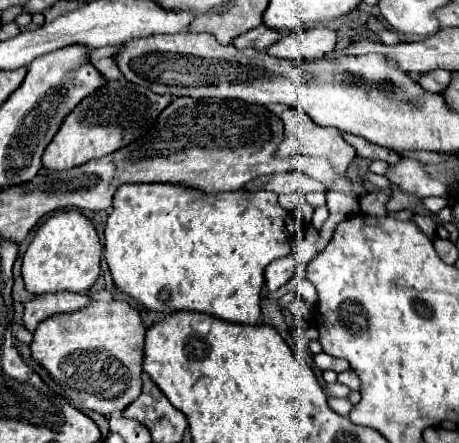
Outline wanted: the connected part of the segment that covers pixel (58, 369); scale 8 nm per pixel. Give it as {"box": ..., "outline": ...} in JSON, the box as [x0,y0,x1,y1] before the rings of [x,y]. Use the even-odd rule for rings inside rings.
{"box":[30,302,146,416],"outline":[[[90,302],[86,308],[72,312],[72,314],[60,314],[46,318],[40,322],[40,326],[34,332],[34,340],[30,344],[32,358],[42,364],[50,376],[60,384],[64,390],[64,396],[68,402],[78,404],[78,408],[94,410],[102,416],[112,416],[112,414],[122,414],[122,410],[134,402],[140,396],[142,388],[142,358],[144,358],[144,332],[146,328],[142,326],[138,310],[134,310],[126,302]],[[86,356],[92,356],[90,368],[82,368],[82,360]]]}

